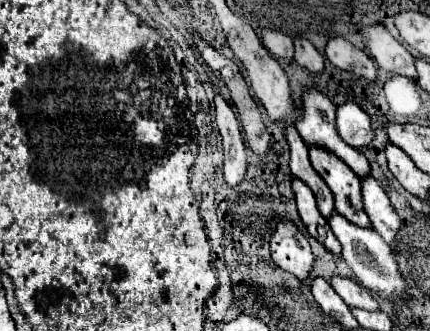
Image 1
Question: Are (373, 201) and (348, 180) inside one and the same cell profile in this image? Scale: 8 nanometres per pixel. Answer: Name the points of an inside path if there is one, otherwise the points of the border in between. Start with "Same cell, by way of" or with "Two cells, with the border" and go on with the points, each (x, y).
Two cells, with the border (361, 178), (363, 206), (366, 215), (370, 218), (371, 224), (373, 225), (372, 229)

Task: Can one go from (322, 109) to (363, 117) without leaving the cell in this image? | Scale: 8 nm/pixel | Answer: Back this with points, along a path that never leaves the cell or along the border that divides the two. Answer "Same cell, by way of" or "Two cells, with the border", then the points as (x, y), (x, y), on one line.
Two cells, with the border (337, 106), (335, 114), (335, 124), (337, 125), (339, 136), (348, 145), (351, 145), (352, 147), (361, 150)

